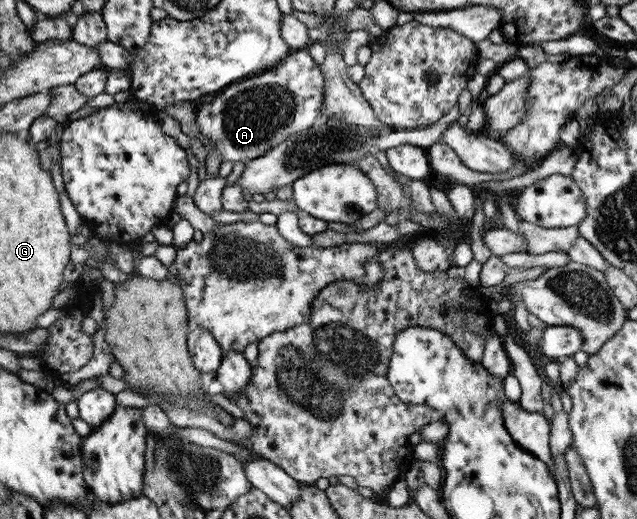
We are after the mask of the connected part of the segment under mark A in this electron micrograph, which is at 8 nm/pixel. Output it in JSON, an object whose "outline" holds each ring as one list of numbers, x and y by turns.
{"outline":[[304,47,291,50,290,56,276,67,218,92,210,103,201,103,196,122,200,134,211,139,214,151,223,161,247,162,263,156,294,134,322,124,324,105,325,73]]}

